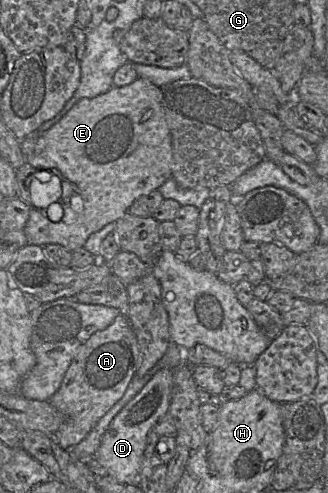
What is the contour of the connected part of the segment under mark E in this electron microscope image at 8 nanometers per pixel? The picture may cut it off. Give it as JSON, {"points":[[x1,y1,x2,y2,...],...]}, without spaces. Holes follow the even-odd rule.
{"points":[[138,77,129,85,113,86,96,97,80,99,56,124,38,135,33,153,26,156,26,161,32,167,50,170,60,177,64,188,60,197,63,207,60,221,50,221,45,209,30,205,29,218,24,228,28,244,41,247,58,244,70,252,82,248,92,233,122,218,136,199,148,195,171,178,172,158,172,137,162,107,160,87],[74,191,83,200,81,213,76,213,71,208,69,194]]}

